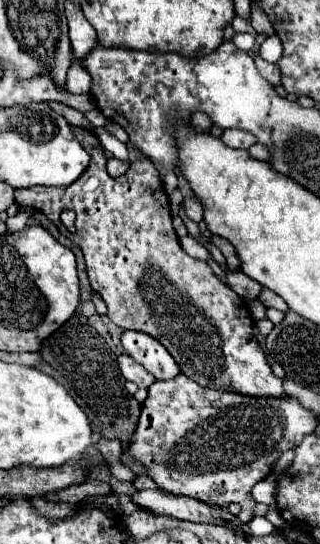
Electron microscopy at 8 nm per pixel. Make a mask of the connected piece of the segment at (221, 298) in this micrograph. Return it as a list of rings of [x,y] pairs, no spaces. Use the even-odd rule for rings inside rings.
[[[74,129],[82,147],[90,151],[90,167],[86,175],[72,183],[70,187],[32,187],[32,189],[18,189],[16,203],[26,207],[40,209],[58,229],[62,235],[72,239],[76,245],[82,247],[86,259],[86,271],[90,277],[92,289],[104,299],[108,305],[108,317],[122,329],[136,329],[156,337],[176,359],[180,371],[188,375],[202,387],[210,389],[226,389],[248,397],[286,397],[282,379],[278,379],[266,357],[260,349],[254,331],[252,331],[252,315],[242,301],[226,283],[222,283],[206,261],[194,259],[186,255],[178,243],[178,237],[172,227],[170,203],[164,193],[160,175],[152,161],[142,159],[130,165],[126,175],[112,179],[106,173],[106,157],[102,155],[104,149],[98,143],[98,137],[86,129]],[[64,209],[74,209],[76,213],[76,231],[70,233],[62,221],[60,213]]]

